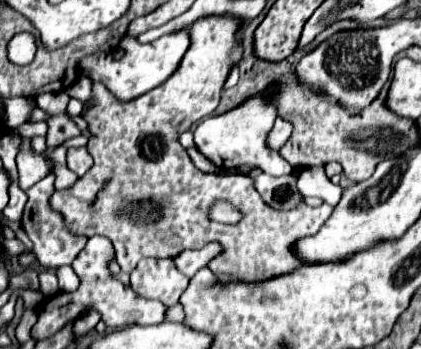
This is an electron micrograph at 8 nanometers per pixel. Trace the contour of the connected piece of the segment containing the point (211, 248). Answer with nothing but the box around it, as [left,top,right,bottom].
[175,243,223,277]

